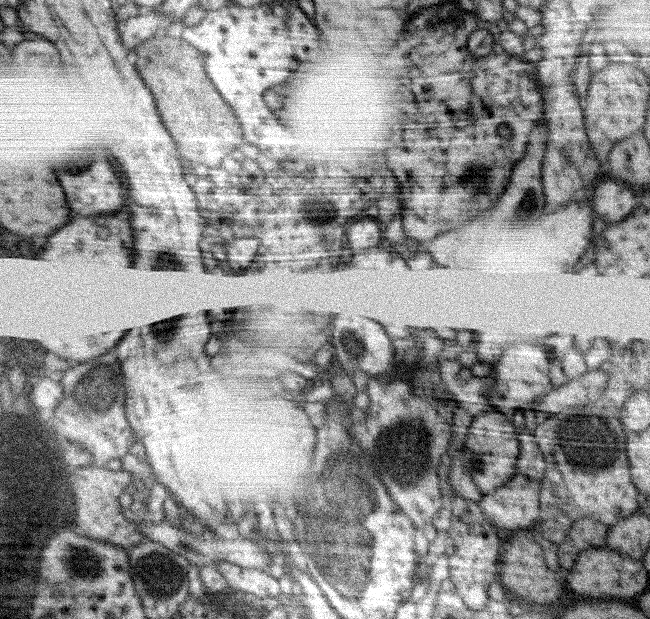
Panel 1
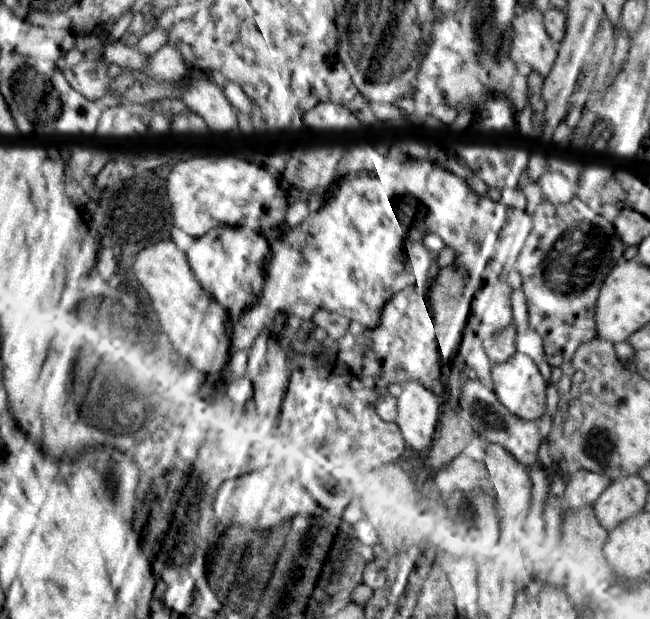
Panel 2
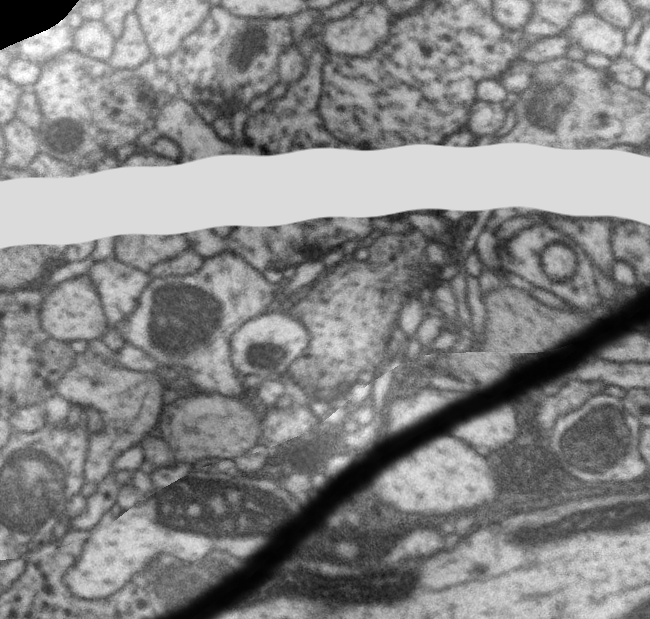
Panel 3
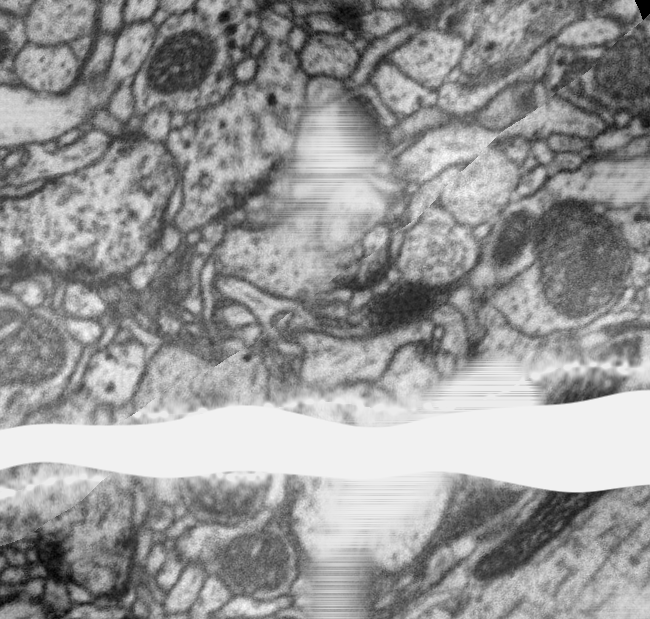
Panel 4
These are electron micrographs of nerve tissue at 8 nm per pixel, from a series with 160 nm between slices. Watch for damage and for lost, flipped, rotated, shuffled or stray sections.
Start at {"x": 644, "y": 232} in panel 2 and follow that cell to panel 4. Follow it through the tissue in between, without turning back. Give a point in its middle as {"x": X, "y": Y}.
{"x": 2, "y": 116}

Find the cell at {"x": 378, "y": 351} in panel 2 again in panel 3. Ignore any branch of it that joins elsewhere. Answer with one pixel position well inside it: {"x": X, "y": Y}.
{"x": 350, "y": 312}

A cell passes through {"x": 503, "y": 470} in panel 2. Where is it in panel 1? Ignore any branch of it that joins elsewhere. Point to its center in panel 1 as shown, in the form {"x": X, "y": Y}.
{"x": 473, "y": 556}

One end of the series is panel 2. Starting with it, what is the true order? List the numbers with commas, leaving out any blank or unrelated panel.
2, 4, 3, 1

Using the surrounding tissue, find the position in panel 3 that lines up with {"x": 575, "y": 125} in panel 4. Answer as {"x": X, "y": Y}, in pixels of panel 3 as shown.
{"x": 92, "y": 471}

